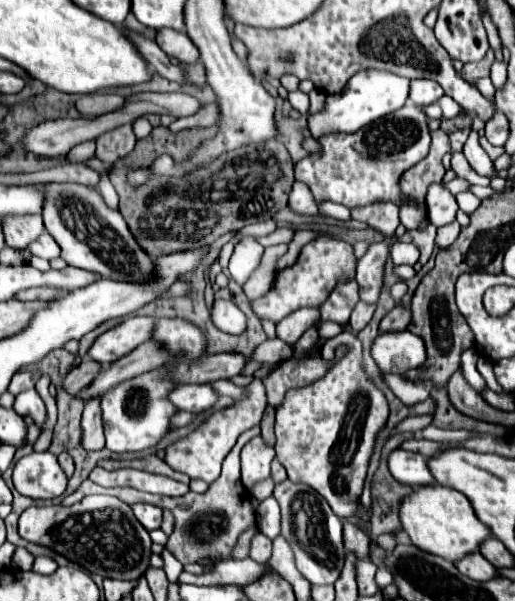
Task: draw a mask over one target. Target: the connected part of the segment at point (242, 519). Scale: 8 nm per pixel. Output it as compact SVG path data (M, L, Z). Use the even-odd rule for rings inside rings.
M254 427L246 433L240 435L238 443L234 445L234 449L228 453L228 457L224 459L224 465L222 465L222 475L218 477L216 483L212 483L208 487L208 491L202 495L202 493L192 493L188 491L186 495L182 497L166 497L166 495L154 495L154 493L144 493L144 491L134 491L130 487L118 487L118 489L104 489L104 487L98 487L94 485L90 479L86 479L78 491L74 491L72 495L72 503L74 501L80 501L82 497L86 495L92 495L92 493L106 493L106 495L114 495L118 499L122 499L124 503L132 505L136 501L146 501L146 503L152 503L152 505L162 505L162 507L168 507L172 511L172 515L176 517L176 527L174 527L174 533L168 537L168 543L166 543L166 549L180 561L180 563L196 563L200 559L216 559L216 561L222 561L222 559L228 559L230 557L230 551L232 547L236 545L236 539L238 535L250 527L254 523L254 511L252 511L252 505L250 505L250 495L246 497L246 489L240 481L240 449L252 439L260 435L260 429Z

